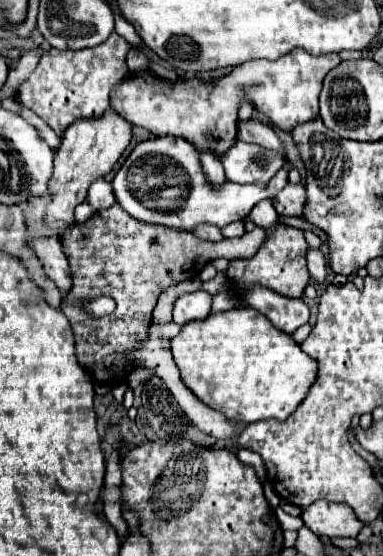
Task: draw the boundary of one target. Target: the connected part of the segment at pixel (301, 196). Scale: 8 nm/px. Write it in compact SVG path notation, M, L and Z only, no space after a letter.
M288 183L282 189L282 193L278 193L278 197L272 199L272 205L280 215L300 217L302 211L304 211L304 205L306 205L306 189L304 189L304 185L302 183L298 183L298 185Z

